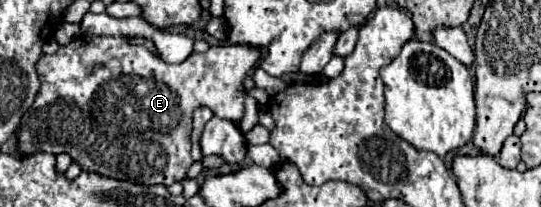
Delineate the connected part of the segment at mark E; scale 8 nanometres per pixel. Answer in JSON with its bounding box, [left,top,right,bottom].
[17,35,261,187]

